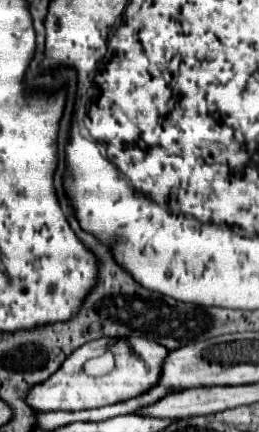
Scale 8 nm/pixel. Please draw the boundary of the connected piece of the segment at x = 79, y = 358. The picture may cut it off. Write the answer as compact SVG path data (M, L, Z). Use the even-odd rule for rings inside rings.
M103 337L97 341L89 341L83 347L79 347L77 351L73 351L73 357L69 357L69 361L65 361L61 365L61 369L57 373L53 373L53 377L43 381L41 385L33 385L33 389L29 389L25 401L35 411L81 411L81 409L103 407L103 405L111 405L111 403L119 403L119 401L137 397L137 393L143 393L157 383L159 373L161 373L161 363L167 353L169 351L165 347L161 347L149 339L143 339L143 353L135 353L129 347L127 339L117 339L117 341L109 343L109 339ZM107 349L111 349L115 353L115 369L103 377L85 375L83 363L91 357L99 357Z

